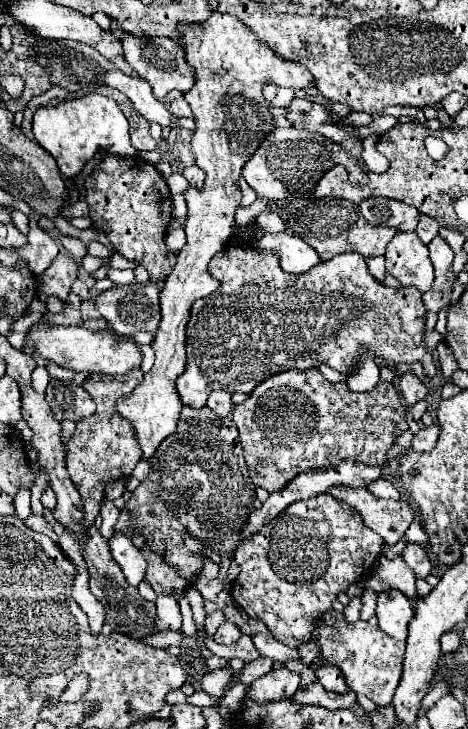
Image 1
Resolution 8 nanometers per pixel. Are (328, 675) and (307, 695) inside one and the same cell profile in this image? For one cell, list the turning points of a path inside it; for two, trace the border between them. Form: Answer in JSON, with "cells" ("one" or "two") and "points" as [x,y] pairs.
{"cells":"two","points":[[317,682],[319,682],[319,684],[322,684],[327,690],[329,690],[329,692],[335,692],[335,694],[346,694],[349,691]]}

